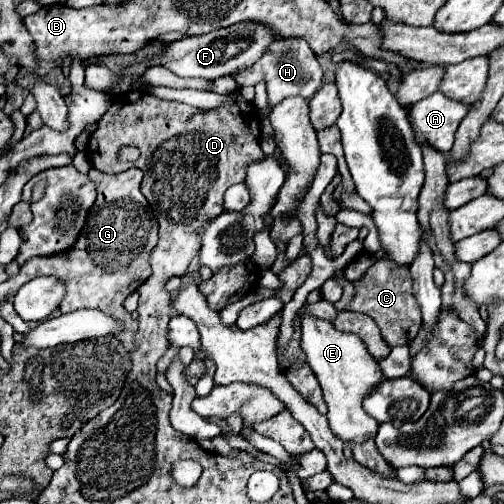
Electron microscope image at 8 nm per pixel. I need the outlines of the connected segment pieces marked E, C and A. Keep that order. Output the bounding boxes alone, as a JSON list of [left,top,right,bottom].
[[301,314,383,459],[351,258,421,348],[411,92,471,152]]

